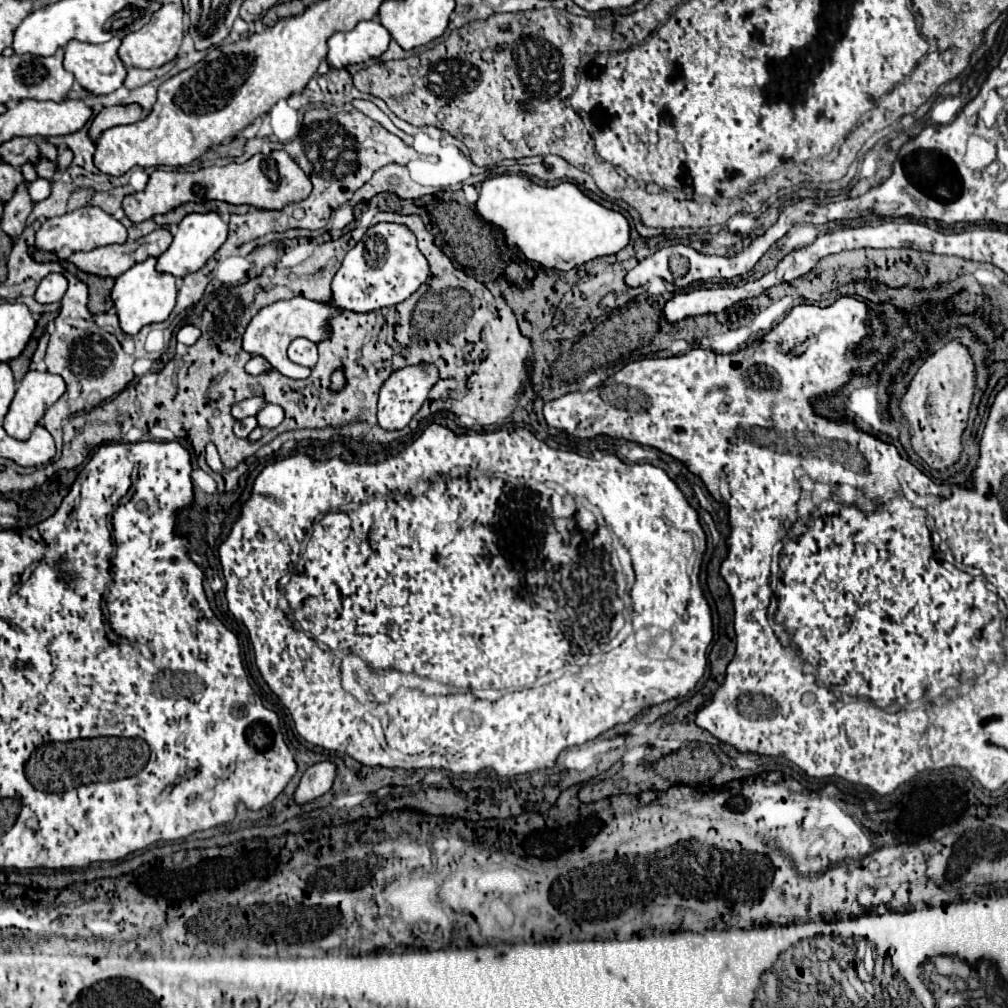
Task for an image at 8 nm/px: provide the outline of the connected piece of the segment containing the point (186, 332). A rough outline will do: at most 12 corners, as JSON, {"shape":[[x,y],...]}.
{"shape":[[185,324],[177,332],[177,342],[193,346],[199,340],[199,328]]}

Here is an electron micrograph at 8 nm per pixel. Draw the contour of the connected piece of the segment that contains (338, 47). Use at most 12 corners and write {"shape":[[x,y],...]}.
{"shape":[[373,20],[329,38],[327,62],[347,68],[381,56],[389,32]]}

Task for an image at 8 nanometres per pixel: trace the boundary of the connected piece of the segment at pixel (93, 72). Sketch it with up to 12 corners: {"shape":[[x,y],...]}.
{"shape":[[119,38],[71,40],[65,70],[87,92],[111,94],[127,74]]}

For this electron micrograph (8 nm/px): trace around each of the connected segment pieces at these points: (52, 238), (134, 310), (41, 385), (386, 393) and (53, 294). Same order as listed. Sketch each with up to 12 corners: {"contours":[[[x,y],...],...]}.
{"contours":[[[85,206],[45,220],[35,248],[71,252],[123,244],[127,230]],[[147,258],[111,290],[121,330],[133,336],[167,320],[177,298],[171,274]],[[29,370],[3,420],[5,432],[27,440],[65,382]],[[407,366],[379,390],[379,426],[405,428],[439,374]],[[61,274],[41,280],[35,300],[39,304],[59,302],[67,290]]]}

